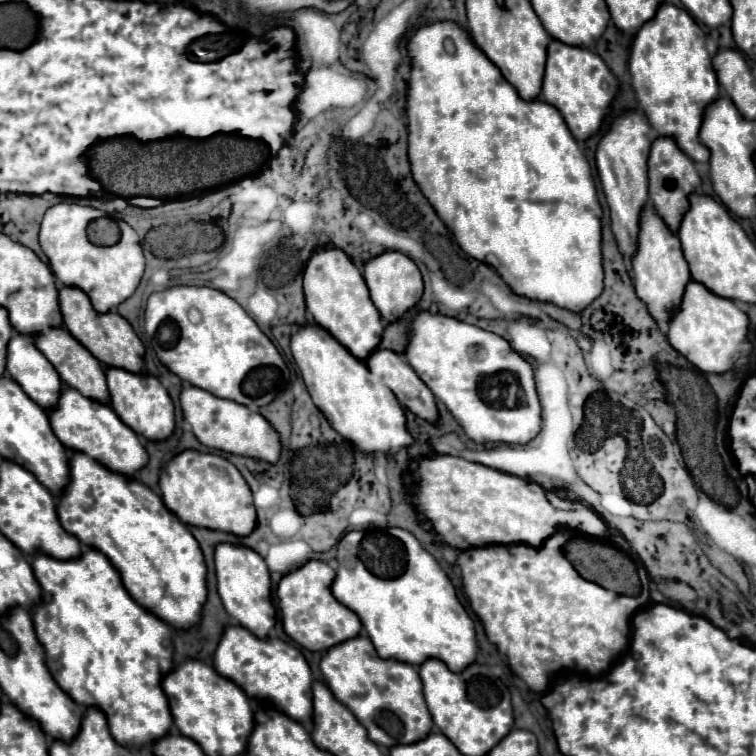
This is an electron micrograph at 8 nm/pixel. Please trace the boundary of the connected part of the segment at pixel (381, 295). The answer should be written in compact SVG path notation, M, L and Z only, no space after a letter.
M383 252L381 256L365 264L363 278L371 292L371 300L377 306L385 322L397 322L407 310L411 310L423 296L423 278L417 264L401 252Z

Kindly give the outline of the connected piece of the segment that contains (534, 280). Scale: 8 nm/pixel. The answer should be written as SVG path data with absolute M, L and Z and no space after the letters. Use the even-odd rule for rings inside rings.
M435 22L435 24L429 24L429 26L423 26L415 32L415 36L411 38L409 42L409 54L413 58L413 68L411 68L411 80L409 80L409 92L407 92L407 126L409 126L409 162L411 162L411 172L413 172L413 180L419 184L421 192L425 194L425 198L431 202L431 206L437 210L439 218L445 222L445 226L453 232L457 244L461 246L463 252L467 252L471 258L479 260L479 262L485 262L489 266L493 266L499 276L505 280L505 284L519 296L523 298L529 298L529 300L539 300L539 302L553 302L555 306L565 306L565 310L581 310L581 306L589 306L589 302L593 302L593 298L597 298L597 294L601 294L601 286L603 286L603 274L601 274L601 206L599 206L599 200L597 200L597 190L595 190L595 182L593 182L593 176L591 176L591 168L589 168L589 162L585 158L585 154L581 152L577 140L571 136L569 128L565 122L561 122L561 112L549 104L545 104L543 100L525 101L519 98L517 90L501 76L501 72L497 70L497 66L493 66L493 62L489 62L489 58L471 42L469 34L457 26L455 22ZM447 44L451 44L453 48L447 50Z

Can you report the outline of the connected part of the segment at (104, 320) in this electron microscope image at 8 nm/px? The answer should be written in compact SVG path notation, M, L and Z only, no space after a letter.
M63 286L59 290L59 304L61 304L61 314L63 314L63 322L65 328L107 368L123 368L129 370L133 374L141 372L143 368L143 354L145 354L145 346L139 340L139 336L133 332L131 324L115 314L115 312L107 312L107 314L97 314L87 298L87 294L79 288L71 288L71 286Z

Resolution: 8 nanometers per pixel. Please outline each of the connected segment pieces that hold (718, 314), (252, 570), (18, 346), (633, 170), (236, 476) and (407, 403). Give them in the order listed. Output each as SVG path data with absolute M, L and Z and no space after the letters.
M689 282L679 312L669 322L669 344L705 374L725 374L749 364L753 344L747 338L749 316L727 298L709 292L699 282Z
M219 544L215 548L215 570L217 570L217 590L223 600L225 610L241 622L257 638L267 638L269 630L275 626L275 606L271 602L271 576L265 560L251 548Z
M13 336L7 354L7 374L25 390L33 402L49 410L61 394L61 378L53 364L37 350L31 336Z
M627 112L625 116L621 116L619 120L613 122L613 126L609 128L609 132L601 138L599 146L597 146L597 170L599 170L599 178L603 184L603 192L607 198L607 204L611 208L611 230L617 238L617 246L621 250L623 256L633 258L633 250L637 250L637 230L639 230L639 216L643 206L649 200L647 194L647 158L649 158L649 122L639 114L639 112Z
M185 450L163 468L159 488L165 506L175 512L183 524L221 530L235 536L249 536L257 524L251 488L241 472L223 456Z
M375 350L365 360L365 364L375 376L383 380L385 386L393 390L405 408L409 408L415 416L437 424L439 412L433 392L425 386L425 382L421 382L421 378L401 354L395 354L391 350Z

